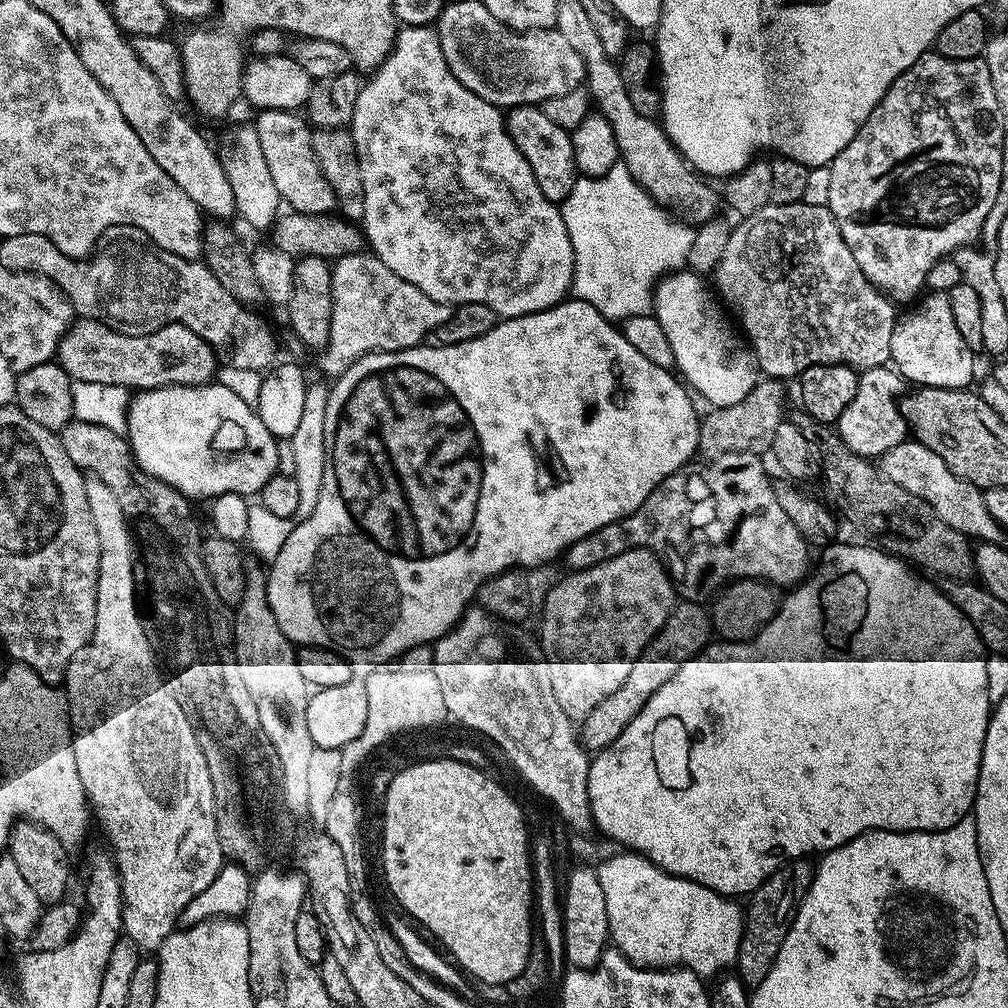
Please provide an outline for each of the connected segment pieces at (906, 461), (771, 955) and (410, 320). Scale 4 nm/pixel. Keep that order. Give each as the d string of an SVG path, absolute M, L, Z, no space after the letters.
M907 438L879 457L878 467L887 480L896 482L902 486L902 490L910 490L910 494L925 500L938 514L938 518L942 518L942 522L954 526L954 530L963 536L977 536L975 539L980 542L996 542L1001 539L998 522L994 522L994 518L990 518L990 510L986 510L983 491L954 474L954 470L950 470L946 462L934 454L934 450L922 446L914 438Z
M808 858L790 860L774 874L770 874L747 897L748 908L744 912L744 935L740 938L740 952L734 965L738 970L738 979L745 986L755 986L766 978L770 966L776 960L776 955L782 950L782 942L788 933L788 927L796 918L796 909L803 902L804 896L810 890L814 875L813 861Z
M349 254L339 257L332 264L332 322L328 345L319 353L320 368L326 375L339 378L344 372L355 368L358 360L371 352L397 352L423 345L431 337L432 331L438 326L442 326L442 322L446 322L446 318L450 318L452 310L453 305L434 302L434 298L426 298L426 294L422 294L422 290L418 290L418 286L410 286L410 282L406 282L406 278L398 278L398 274L394 274L394 270L390 270L390 266L386 266L386 262L382 262L375 254Z

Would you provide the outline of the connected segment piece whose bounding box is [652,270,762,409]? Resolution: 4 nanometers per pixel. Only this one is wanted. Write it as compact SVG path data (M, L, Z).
M691 270L669 272L667 276L656 283L652 293L652 312L662 326L662 330L666 330L666 338L670 338L670 350L674 350L676 359L675 371L682 377L683 383L697 397L700 395L702 399L709 400L709 405L713 409L732 407L735 403L742 402L750 390L754 390L762 373L760 365L756 363L756 356L746 343L745 337L737 331L731 319L728 321L724 317L725 309L722 307L721 301L714 295L711 287L708 289L704 285L704 280L705 277L701 273Z

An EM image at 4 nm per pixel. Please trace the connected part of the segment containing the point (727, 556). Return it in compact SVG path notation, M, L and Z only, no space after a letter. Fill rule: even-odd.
M728 452L705 459L700 464L685 464L683 468L667 476L646 498L646 502L638 506L638 510L571 544L562 557L565 569L568 572L590 570L590 566L598 566L602 561L628 552L631 548L647 548L664 561L664 567L668 569L677 593L688 602L707 601L717 589L735 579L766 580L773 586L799 584L810 572L810 545L799 533L798 527L794 526L789 515L778 506L772 489L773 477L768 476L762 461L764 460L754 453Z

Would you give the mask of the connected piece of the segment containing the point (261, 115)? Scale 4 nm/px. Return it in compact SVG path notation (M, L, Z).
M260 110L255 115L254 127L260 136L266 166L274 178L274 186L278 186L281 201L291 211L302 214L326 216L335 213L338 208L336 195L318 166L318 158L314 158L313 129L306 123L305 117L295 111L278 110Z

